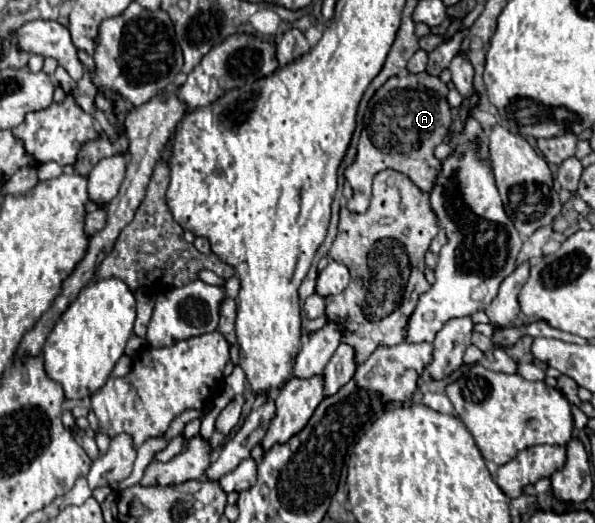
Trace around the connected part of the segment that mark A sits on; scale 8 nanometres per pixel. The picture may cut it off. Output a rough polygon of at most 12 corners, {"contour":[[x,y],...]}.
{"contour":[[394,76],[368,102],[344,170],[352,212],[392,168],[430,192],[452,124],[446,84]]}

